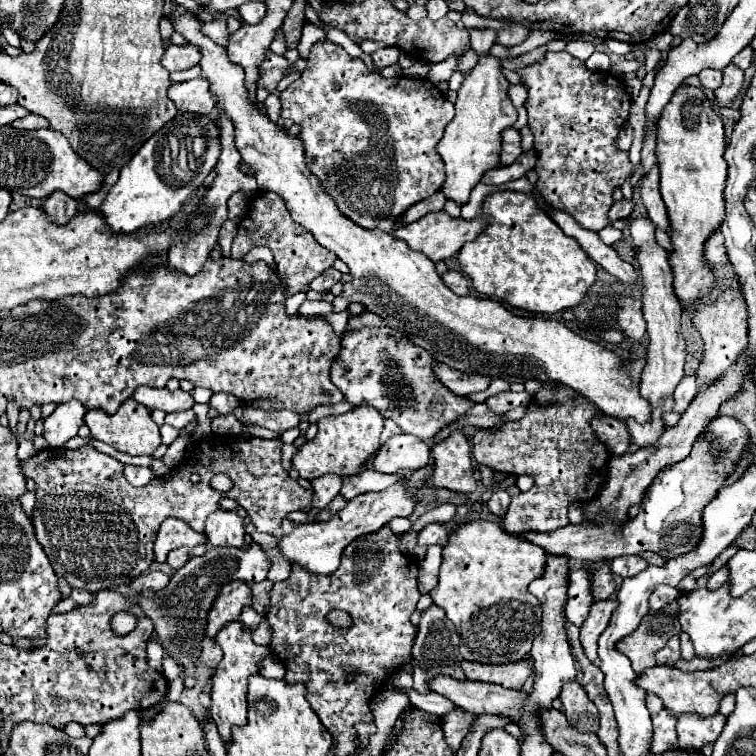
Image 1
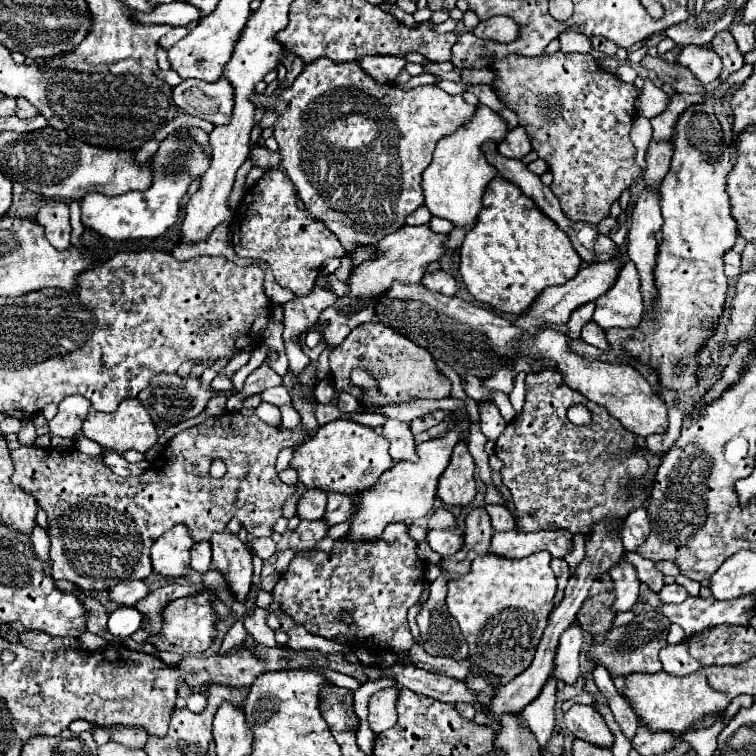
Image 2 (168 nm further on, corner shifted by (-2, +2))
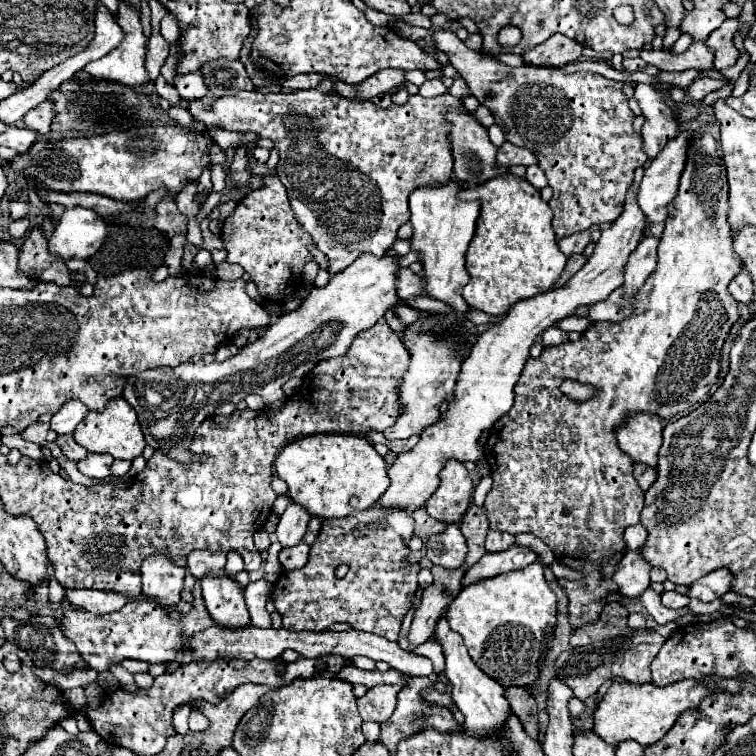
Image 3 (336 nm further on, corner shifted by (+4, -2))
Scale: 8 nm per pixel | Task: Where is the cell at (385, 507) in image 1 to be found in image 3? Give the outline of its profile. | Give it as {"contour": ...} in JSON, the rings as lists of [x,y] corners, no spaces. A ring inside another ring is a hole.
{"contour":[[[627,195],[621,217],[613,221],[611,229],[601,233],[593,255],[587,259],[581,271],[577,271],[563,287],[551,289],[549,293],[541,293],[537,297],[529,297],[525,301],[517,301],[503,321],[491,325],[477,339],[469,359],[463,361],[455,397],[449,403],[445,419],[429,425],[421,433],[421,441],[411,451],[397,455],[395,463],[389,467],[391,485],[379,499],[383,509],[401,509],[413,513],[421,509],[437,489],[439,473],[445,467],[447,459],[455,457],[463,463],[475,463],[483,459],[483,449],[477,445],[477,439],[481,431],[491,429],[495,421],[509,413],[513,407],[513,387],[523,371],[525,361],[531,357],[529,349],[535,343],[535,337],[545,333],[547,327],[553,327],[561,319],[571,317],[577,307],[605,301],[621,285],[625,261],[641,241],[641,229],[645,229],[645,217],[637,205],[637,195]]]}

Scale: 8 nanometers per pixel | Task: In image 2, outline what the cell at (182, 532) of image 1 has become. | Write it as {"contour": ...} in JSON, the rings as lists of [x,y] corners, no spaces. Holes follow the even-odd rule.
{"contour":[[[177,525],[163,533],[151,547],[151,565],[153,573],[163,577],[187,577],[191,573],[189,567],[189,549],[193,547],[193,539],[183,525]]]}

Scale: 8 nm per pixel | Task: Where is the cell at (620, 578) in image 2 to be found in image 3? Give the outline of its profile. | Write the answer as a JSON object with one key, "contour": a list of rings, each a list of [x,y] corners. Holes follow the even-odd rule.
{"contour":[[[629,551],[617,563],[613,581],[617,583],[619,593],[631,593],[631,597],[637,597],[645,591],[645,585],[649,585],[649,571],[651,571],[651,567],[641,557],[641,553]]]}

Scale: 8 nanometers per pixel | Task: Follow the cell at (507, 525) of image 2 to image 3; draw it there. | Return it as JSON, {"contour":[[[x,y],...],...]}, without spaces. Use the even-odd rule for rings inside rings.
{"contour":[[[489,531],[487,533],[487,541],[485,541],[485,549],[487,551],[501,551],[501,549],[507,549],[515,543],[515,537],[505,533],[505,531]]]}

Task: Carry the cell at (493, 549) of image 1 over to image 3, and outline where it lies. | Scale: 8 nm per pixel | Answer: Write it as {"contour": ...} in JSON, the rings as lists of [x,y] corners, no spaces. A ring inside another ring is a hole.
{"contour":[[[535,561],[519,571],[475,581],[447,605],[449,627],[463,637],[475,665],[505,687],[529,687],[537,679],[543,637],[557,625],[557,599],[543,577],[543,563]]]}

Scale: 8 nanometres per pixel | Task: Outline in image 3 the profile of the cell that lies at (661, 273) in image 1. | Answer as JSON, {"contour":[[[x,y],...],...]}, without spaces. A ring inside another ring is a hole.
{"contour":[[[689,133],[677,135],[665,145],[661,157],[655,157],[645,169],[637,193],[637,203],[645,213],[645,231],[655,223],[665,221],[667,205],[677,193],[677,181],[685,165],[685,141],[689,141]]]}

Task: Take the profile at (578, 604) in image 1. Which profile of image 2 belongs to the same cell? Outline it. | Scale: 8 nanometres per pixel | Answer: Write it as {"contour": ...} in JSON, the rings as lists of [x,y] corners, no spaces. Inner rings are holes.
{"contour":[[[573,623],[559,639],[557,657],[555,657],[555,671],[553,677],[565,685],[575,685],[581,671],[579,671],[579,653],[583,645],[583,631],[579,623]]]}

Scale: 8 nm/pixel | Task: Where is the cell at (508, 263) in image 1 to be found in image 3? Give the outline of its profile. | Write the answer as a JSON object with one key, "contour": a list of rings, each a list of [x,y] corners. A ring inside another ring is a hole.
{"contour":[[[499,175],[477,187],[463,189],[461,199],[481,201],[475,237],[465,253],[471,281],[463,289],[463,299],[469,307],[503,317],[513,303],[553,289],[567,265],[567,257],[557,247],[551,227],[553,213],[533,185],[515,175]]]}

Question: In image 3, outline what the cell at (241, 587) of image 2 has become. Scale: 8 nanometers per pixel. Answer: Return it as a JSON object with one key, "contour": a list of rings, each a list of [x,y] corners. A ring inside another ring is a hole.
{"contour":[[[223,571],[219,575],[207,573],[205,579],[201,579],[201,585],[205,607],[217,625],[241,627],[251,623],[243,601],[243,589],[231,575]]]}

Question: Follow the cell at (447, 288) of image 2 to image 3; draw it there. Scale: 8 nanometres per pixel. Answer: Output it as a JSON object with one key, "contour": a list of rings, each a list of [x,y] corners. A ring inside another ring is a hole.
{"contour":[[[403,269],[399,273],[399,285],[397,285],[397,295],[401,301],[405,299],[415,299],[425,295],[425,281],[421,275],[415,275],[411,269]]]}

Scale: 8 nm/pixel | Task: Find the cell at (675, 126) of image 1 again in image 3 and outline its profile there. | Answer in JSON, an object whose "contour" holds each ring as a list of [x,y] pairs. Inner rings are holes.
{"contour":[[[693,133],[691,141],[689,141],[689,149],[687,149],[687,163],[685,163],[685,169],[683,169],[681,179],[679,179],[677,197],[669,203],[669,213],[667,213],[667,219],[665,219],[665,231],[663,231],[663,237],[661,237],[659,249],[657,249],[657,269],[647,277],[645,285],[639,289],[639,293],[635,297],[635,305],[633,305],[633,317],[629,317],[627,321],[621,321],[621,323],[591,323],[589,329],[583,333],[583,337],[579,341],[575,341],[575,343],[567,341],[567,343],[561,343],[557,347],[545,347],[539,359],[529,359],[525,363],[525,369],[523,369],[517,385],[515,385],[515,403],[513,403],[511,411],[507,415],[503,415],[489,431],[489,441],[485,445],[485,459],[487,459],[489,467],[491,467],[493,487],[491,487],[491,491],[487,493],[487,499],[485,499],[487,519],[489,519],[493,529],[507,531],[511,535],[517,535],[517,533],[537,535],[539,539],[543,539],[551,547],[551,551],[555,553],[559,563],[585,573],[585,579],[581,579],[581,581],[559,579],[559,585],[569,595],[569,619],[571,619],[573,629],[577,629],[579,625],[583,625],[587,621],[597,619],[601,609],[603,609],[601,597],[617,591],[617,585],[613,585],[611,575],[613,575],[613,569],[617,565],[617,559],[621,559],[625,555],[623,529],[629,527],[629,525],[639,523],[639,513],[643,509],[643,489],[639,487],[639,483],[633,477],[633,461],[617,445],[617,437],[615,437],[617,423],[623,423],[623,419],[625,419],[625,415],[629,411],[649,411],[649,413],[657,413],[663,419],[671,419],[671,417],[675,417],[679,413],[689,411],[693,405],[707,401],[717,389],[719,353],[721,353],[723,341],[725,341],[731,325],[739,319],[737,301],[733,301],[733,297],[729,297],[729,293],[727,293],[727,285],[733,279],[733,273],[737,273],[737,269],[741,269],[741,259],[733,251],[731,235],[733,233],[731,233],[729,223],[727,223],[727,175],[725,175],[725,163],[719,157],[717,141],[709,133]],[[563,379],[575,379],[579,383],[591,383],[591,385],[597,387],[599,393],[593,399],[589,399],[587,403],[575,403],[575,401],[571,401],[569,397],[565,397],[559,391],[559,385],[561,385]]]}

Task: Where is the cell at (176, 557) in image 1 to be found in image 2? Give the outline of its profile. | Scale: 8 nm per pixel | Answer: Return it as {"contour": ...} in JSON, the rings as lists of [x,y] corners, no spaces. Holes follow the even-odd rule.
{"contour":[[[199,541],[191,549],[191,569],[197,573],[207,573],[211,567],[211,543]]]}

